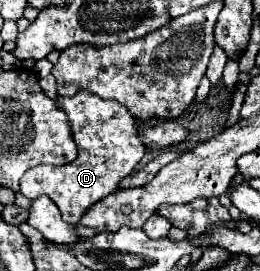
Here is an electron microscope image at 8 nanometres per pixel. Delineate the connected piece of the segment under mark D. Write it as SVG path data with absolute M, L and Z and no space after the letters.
M80 91L74 97L56 97L56 105L70 119L78 157L64 167L38 165L28 169L20 181L20 189L32 201L42 195L50 197L66 223L78 223L94 203L114 193L116 185L136 169L146 147L138 137L136 119L114 99L100 99L94 93Z

